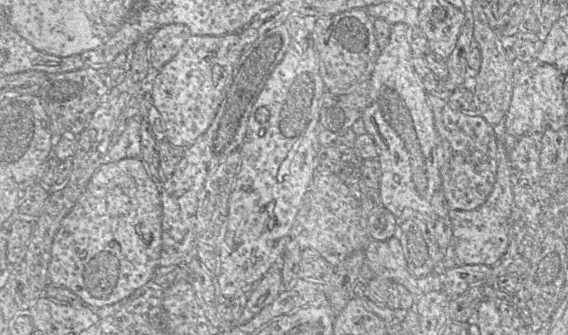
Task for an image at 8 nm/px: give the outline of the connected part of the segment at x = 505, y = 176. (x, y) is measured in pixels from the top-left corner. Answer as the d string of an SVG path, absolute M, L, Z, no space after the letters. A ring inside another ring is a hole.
M498 138L496 179L485 202L474 210L449 211L457 266L475 264L494 266L507 251L514 208L511 175L512 169L505 144Z

